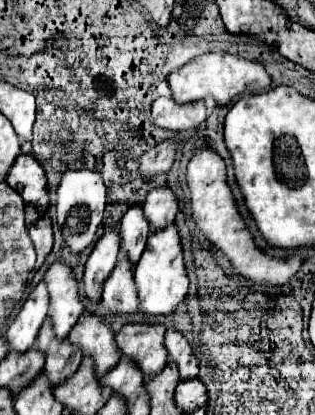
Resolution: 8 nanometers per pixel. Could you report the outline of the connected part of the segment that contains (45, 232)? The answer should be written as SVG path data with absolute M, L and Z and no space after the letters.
M47 212L41 214L39 218L41 218L41 220L37 220L35 224L29 226L29 234L31 234L33 244L35 244L35 250L37 250L37 264L35 264L35 268L39 268L39 266L45 262L45 258L47 258L47 254L51 252L51 246L53 246L51 218L49 218Z

